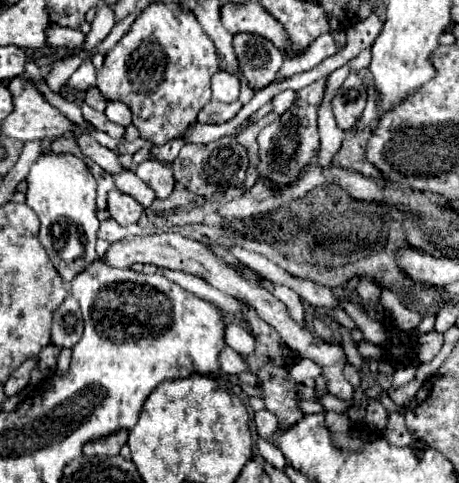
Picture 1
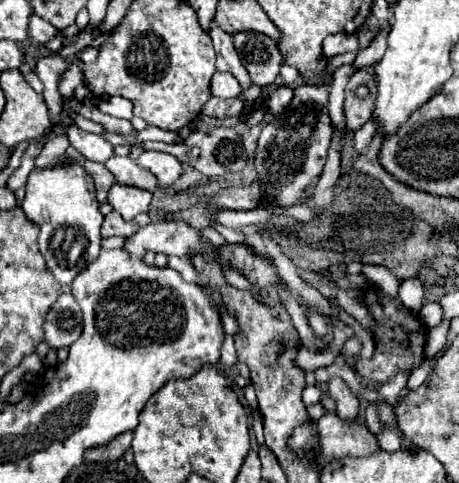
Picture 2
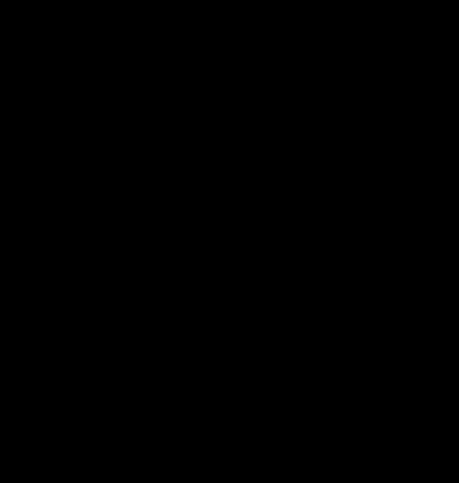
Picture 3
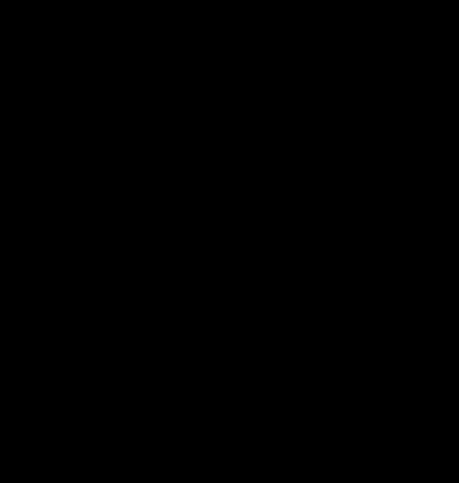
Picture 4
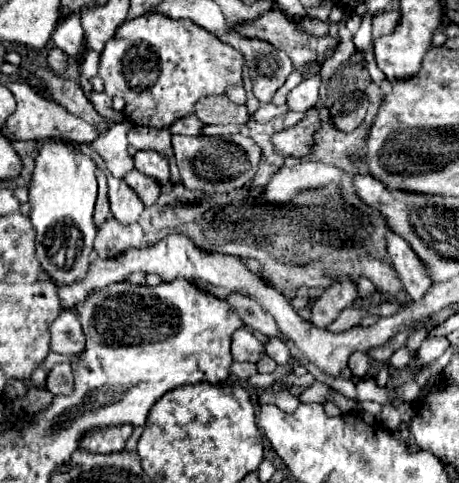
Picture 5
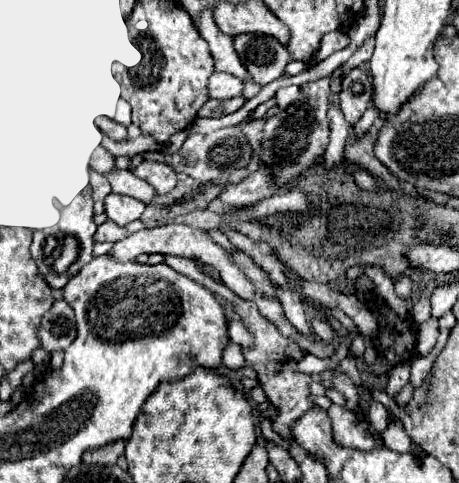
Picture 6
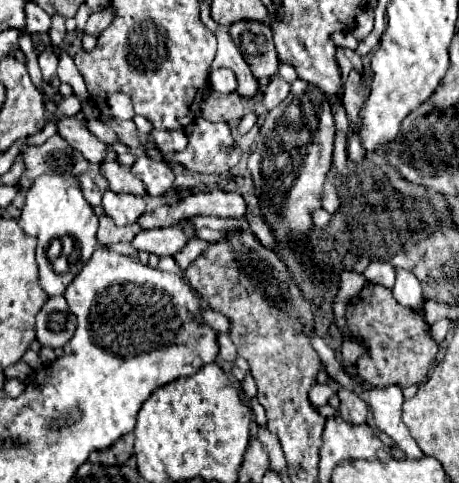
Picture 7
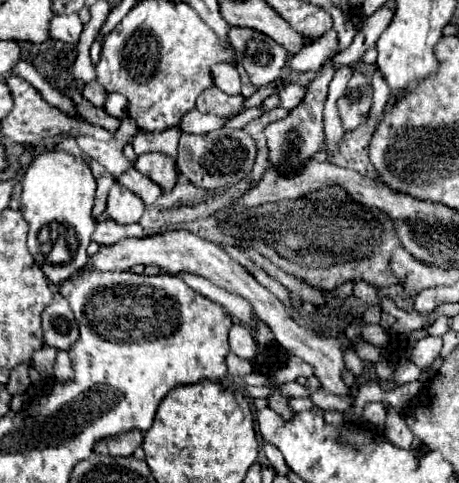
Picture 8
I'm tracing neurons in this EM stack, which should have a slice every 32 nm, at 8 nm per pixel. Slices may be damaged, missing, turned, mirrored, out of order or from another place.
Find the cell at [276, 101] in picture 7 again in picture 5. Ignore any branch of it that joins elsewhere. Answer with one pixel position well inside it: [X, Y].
[304, 96]

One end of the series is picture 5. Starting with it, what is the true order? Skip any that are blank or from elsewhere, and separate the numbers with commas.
5, 8, 1, 6, 2, 7

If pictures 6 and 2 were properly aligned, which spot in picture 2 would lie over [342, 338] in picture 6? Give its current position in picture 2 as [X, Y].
[337, 333]

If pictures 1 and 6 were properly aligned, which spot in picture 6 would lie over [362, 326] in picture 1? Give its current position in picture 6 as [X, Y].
[358, 322]

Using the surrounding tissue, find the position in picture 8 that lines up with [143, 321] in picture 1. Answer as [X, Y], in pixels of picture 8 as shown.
[149, 324]

